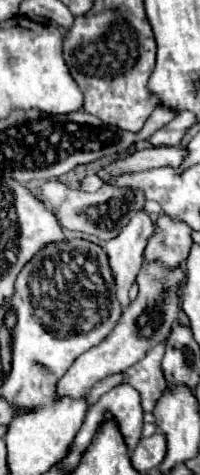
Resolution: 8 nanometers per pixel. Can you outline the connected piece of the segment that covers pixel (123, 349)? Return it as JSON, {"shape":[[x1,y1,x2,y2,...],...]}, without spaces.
{"shape":[[152,260,142,266,136,284,140,288,138,298,124,310,118,326,112,330,108,338,104,338,98,346,92,346,88,352,84,352,76,362,68,368,68,372,58,382,58,394,70,396,70,398,82,398,90,392,90,388,102,380,108,374,124,372,148,350,152,350,156,344,164,342,172,330,172,324,176,322,180,314,180,288,184,284,184,270,180,266,166,268,162,262]]}

